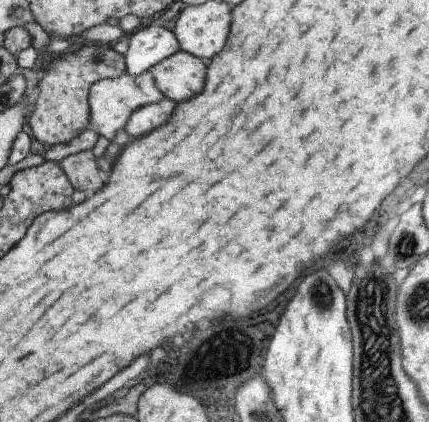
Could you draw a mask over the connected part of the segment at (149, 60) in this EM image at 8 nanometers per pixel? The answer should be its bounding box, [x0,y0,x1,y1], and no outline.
[122,23,178,76]

